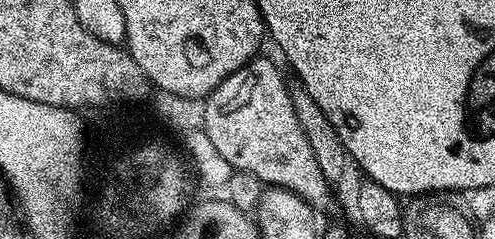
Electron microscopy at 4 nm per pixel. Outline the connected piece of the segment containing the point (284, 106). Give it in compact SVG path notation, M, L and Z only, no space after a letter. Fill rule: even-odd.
M260 54L254 60L249 61L245 66L241 66L241 70L237 70L233 74L229 74L229 78L225 78L225 82L218 84L211 95L206 97L203 108L203 121L201 127L206 132L209 142L213 142L213 146L217 146L217 154L221 154L221 158L225 158L225 162L229 162L237 172L247 172L250 175L255 175L261 180L264 185L274 186L276 188L288 188L290 192L296 192L302 200L307 201L312 206L320 206L327 200L327 189L329 183L322 176L321 166L317 164L316 155L313 154L313 149L309 146L309 141L305 136L305 131L301 128L301 122L298 121L297 114L294 112L293 98L291 97L292 89L287 86L287 80L279 73L279 68L271 60L266 60L266 55Z

